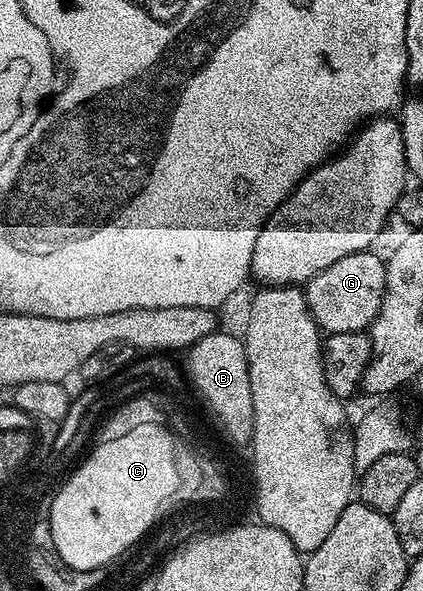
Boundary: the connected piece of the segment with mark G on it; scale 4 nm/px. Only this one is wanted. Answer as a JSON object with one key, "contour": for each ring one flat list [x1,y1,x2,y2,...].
{"contour":[[372,249,360,250,343,260,335,260,331,268,323,268,303,289,309,315,326,335,339,332,365,332,373,325,385,295,386,259,373,254]]}

